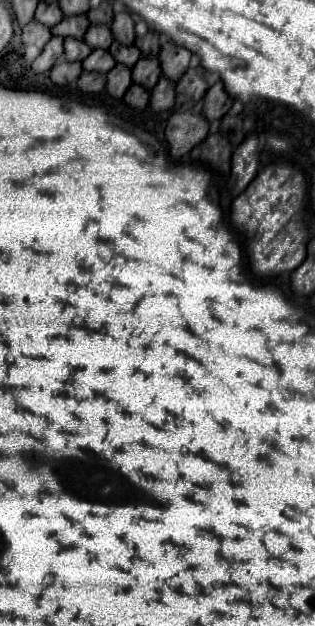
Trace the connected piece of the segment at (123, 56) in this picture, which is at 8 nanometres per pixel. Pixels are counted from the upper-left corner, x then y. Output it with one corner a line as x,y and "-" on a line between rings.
118,45
118,47
112,47
110,51
112,51
112,55
114,55
114,59
116,59
118,63
124,63
124,65
128,65
128,67
134,67
134,63
142,57
142,51
140,51
136,45
130,45
130,47

